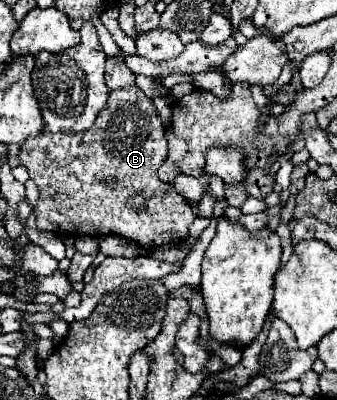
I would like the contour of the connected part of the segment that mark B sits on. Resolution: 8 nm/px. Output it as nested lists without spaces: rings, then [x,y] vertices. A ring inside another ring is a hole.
[[[128,86],[128,88],[120,88],[120,90],[110,92],[110,102],[106,104],[106,110],[102,110],[102,114],[98,116],[98,122],[90,130],[80,132],[80,134],[78,132],[74,132],[74,134],[72,132],[56,132],[56,134],[52,134],[50,130],[46,130],[38,138],[28,138],[22,144],[22,148],[20,148],[20,162],[28,170],[30,178],[40,188],[40,198],[38,198],[38,204],[36,204],[36,226],[38,226],[38,230],[46,230],[46,232],[52,232],[56,236],[94,236],[94,238],[104,238],[104,236],[110,236],[110,234],[118,234],[118,236],[126,236],[126,238],[138,242],[144,248],[158,248],[162,244],[178,244],[178,242],[186,240],[188,238],[188,226],[196,218],[192,208],[190,208],[190,204],[186,202],[186,198],[182,194],[178,194],[172,184],[166,184],[166,182],[162,182],[158,178],[158,168],[162,166],[164,160],[166,160],[164,124],[162,124],[162,120],[158,116],[158,110],[152,104],[152,100],[142,90],[138,90],[138,86]],[[104,180],[114,180],[116,186],[106,186]],[[136,191],[143,195],[146,202],[146,210],[138,212],[131,206],[128,206],[128,198]]]

